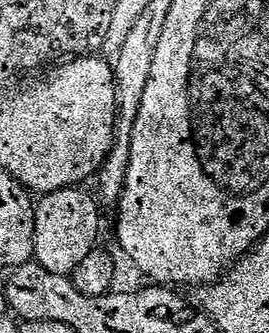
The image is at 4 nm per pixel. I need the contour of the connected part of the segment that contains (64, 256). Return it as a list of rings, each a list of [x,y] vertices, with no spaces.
[[[82,188],[57,190],[41,195],[37,203],[34,258],[44,268],[48,268],[48,272],[73,275],[77,265],[99,245],[98,225],[102,218],[94,203],[95,195],[85,194],[84,191]]]

